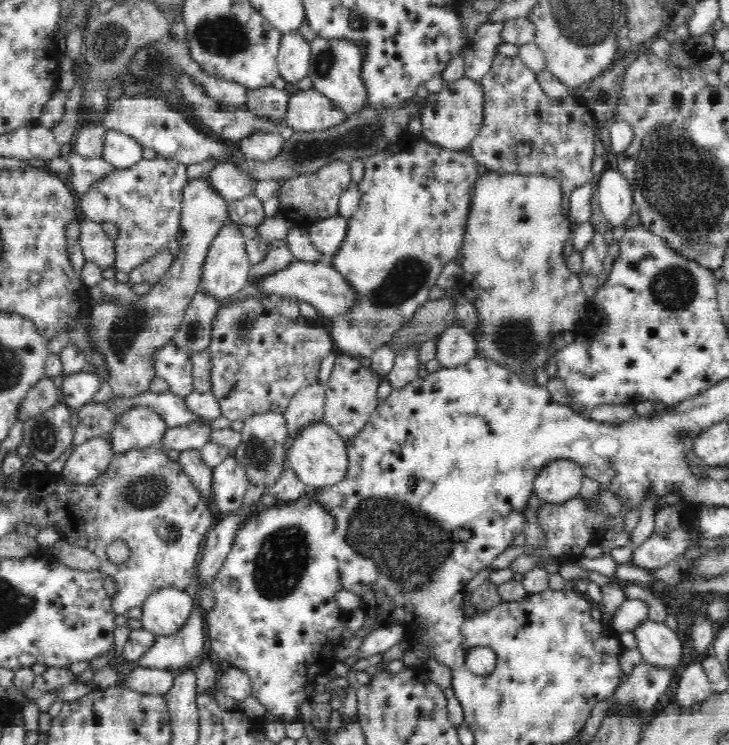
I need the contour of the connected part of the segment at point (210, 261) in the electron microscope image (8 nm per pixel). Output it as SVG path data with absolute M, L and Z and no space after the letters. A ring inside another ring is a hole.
M228 220L218 231L212 246L208 249L207 258L204 259L202 268L202 280L200 281L200 290L208 296L215 296L222 300L229 298L236 292L244 288L248 282L251 264L248 262L246 240L238 229L238 223Z

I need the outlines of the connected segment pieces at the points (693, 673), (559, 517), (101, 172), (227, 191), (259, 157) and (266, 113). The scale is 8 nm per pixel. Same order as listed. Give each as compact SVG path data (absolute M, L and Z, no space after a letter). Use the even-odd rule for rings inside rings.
M699 658L684 668L684 672L679 678L674 705L682 710L690 710L710 699L712 693L710 679Z
M600 488L598 490L598 498L595 500L584 500L582 496L576 496L575 499L567 500L567 503L560 503L559 506L546 503L540 504L536 513L538 524L544 532L546 540L544 540L544 548L535 550L532 546L516 546L516 548L508 548L501 556L498 556L492 565L493 570L502 570L508 568L519 556L543 556L543 557L564 557L564 556L583 556L584 549L590 545L590 540L598 534L598 532L606 532L612 526L624 526L624 501L620 496L609 494L609 488Z
M72 150L65 158L70 166L70 175L64 176L64 179L79 196L114 168L103 156L83 157L76 153L76 150Z
M218 163L207 174L210 187L222 196L222 199L230 202L252 195L255 181L240 165L234 163Z
M264 131L252 133L249 137L239 140L238 147L244 160L256 159L256 162L274 159L283 150L284 139L280 133Z
M273 86L255 88L247 91L247 108L260 117L278 122L285 118L289 96L284 89L278 90Z

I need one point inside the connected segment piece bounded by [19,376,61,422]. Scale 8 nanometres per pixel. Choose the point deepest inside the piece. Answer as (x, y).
(46, 393)

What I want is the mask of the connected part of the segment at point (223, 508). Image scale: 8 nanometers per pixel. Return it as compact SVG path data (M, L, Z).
M233 456L215 467L212 470L212 501L221 512L234 513L242 506L250 486L246 468L236 463Z

